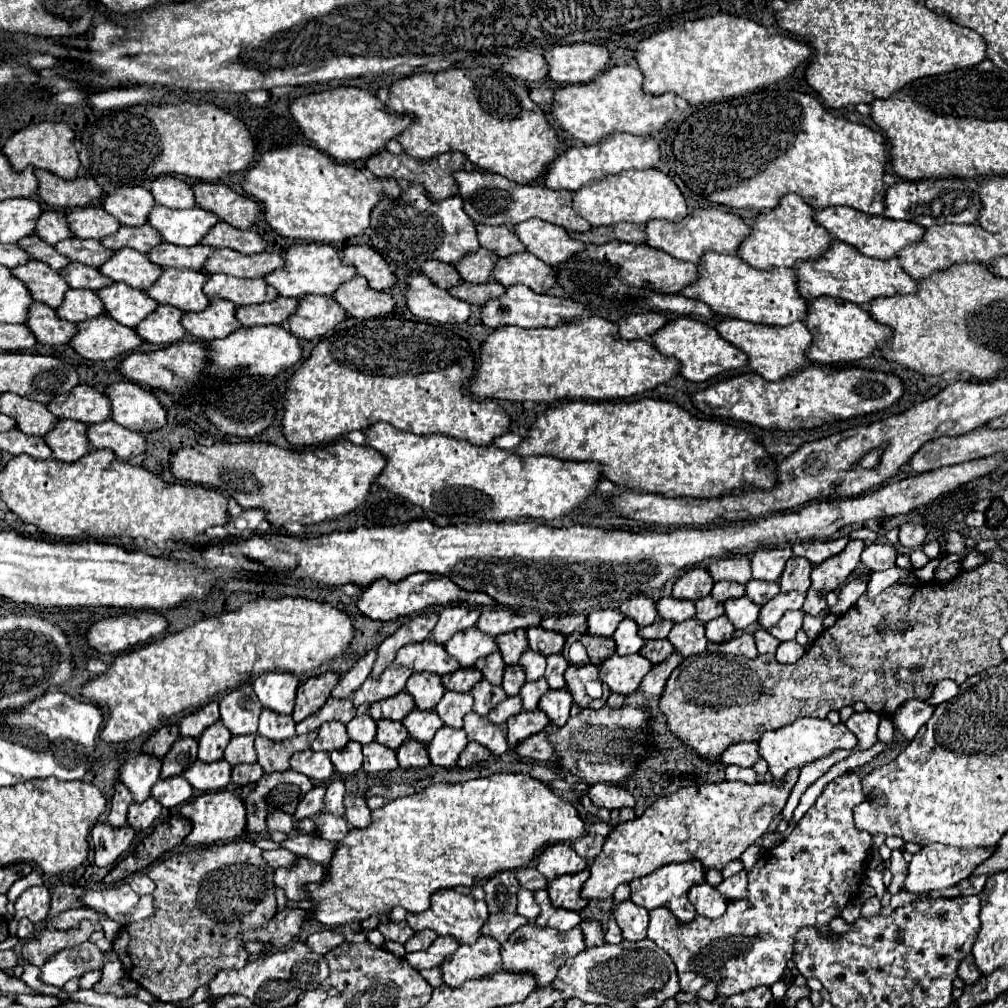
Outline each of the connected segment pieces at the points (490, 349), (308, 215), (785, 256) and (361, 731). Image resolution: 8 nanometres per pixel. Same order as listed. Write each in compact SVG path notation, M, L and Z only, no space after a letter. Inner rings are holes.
M586 316L586 318L580 318L578 322L572 322L572 324L562 324L558 328L538 328L538 330L526 330L526 328L518 328L518 326L504 326L504 328L498 328L496 332L492 332L484 346L482 346L482 364L480 364L480 370L476 372L476 378L470 382L470 390L472 394L480 396L480 398L500 398L500 400L510 400L510 402L524 402L524 400L532 400L532 402L556 402L556 400L624 400L624 398L630 398L630 396L636 396L636 394L642 394L646 390L652 390L656 388L658 384L662 382L668 382L672 380L674 376L678 376L680 372L680 360L674 360L672 356L664 356L656 350L654 344L650 342L644 342L644 340L622 340L618 334L618 326L610 320L604 320L600 316Z
M294 144L262 154L242 182L244 190L264 206L270 228L286 238L336 244L364 234L370 228L370 212L382 196L400 196L402 186L394 178L378 178L356 166L336 164L322 150Z
M788 194L780 200L780 204L770 210L770 212L762 212L756 222L752 224L752 234L742 242L742 246L738 248L738 256L748 262L754 268L760 270L770 270L774 266L792 266L798 260L818 260L822 254L826 254L834 242L834 238L826 232L826 228L814 224L814 208L810 204L806 204L798 194Z
M370 714L356 716L354 720L350 720L350 724L346 724L346 728L348 728L350 740L362 746L372 744L376 740L376 722L370 718Z

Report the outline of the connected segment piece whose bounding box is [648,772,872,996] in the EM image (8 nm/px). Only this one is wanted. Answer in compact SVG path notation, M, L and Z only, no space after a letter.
M846 772L832 780L824 792L818 796L816 804L804 814L796 824L792 834L772 850L766 850L748 876L748 896L744 900L730 900L728 910L722 918L710 920L706 916L696 916L690 924L678 924L678 920L666 910L656 908L650 912L648 938L666 950L678 968L680 990L698 994L706 982L718 984L718 996L732 996L756 986L772 986L784 974L786 962L794 954L796 932L814 926L822 936L834 936L830 922L842 914L850 900L858 896L858 888L864 880L864 862L872 846L872 836L860 832L852 820L852 808L864 800L860 776Z

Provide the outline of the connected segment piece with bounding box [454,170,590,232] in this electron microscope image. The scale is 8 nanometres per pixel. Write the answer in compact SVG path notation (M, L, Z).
M472 170L472 172L456 172L454 174L460 196L464 200L466 214L476 224L488 224L488 226L516 226L530 218L540 218L544 222L562 226L570 232L588 232L590 224L578 216L572 208L572 192L566 190L550 190L542 184L518 184L514 180L506 180L504 176L484 172L484 170Z

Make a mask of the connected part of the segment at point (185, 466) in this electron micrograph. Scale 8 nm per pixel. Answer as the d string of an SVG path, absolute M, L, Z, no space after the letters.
M346 438L332 442L330 446L322 448L310 448L310 450L286 450L276 444L264 444L264 442L242 442L242 444L214 444L214 446L192 446L178 450L172 456L172 474L178 480L186 480L198 486L208 486L214 490L224 490L226 496L232 496L238 500L238 504L248 508L262 508L268 514L268 520L274 526L284 526L286 522L300 522L300 524L318 524L324 520L332 520L344 514L354 512L360 508L368 494L370 486L376 482L380 472L386 466L386 458L380 456L370 446L356 446L348 442Z

